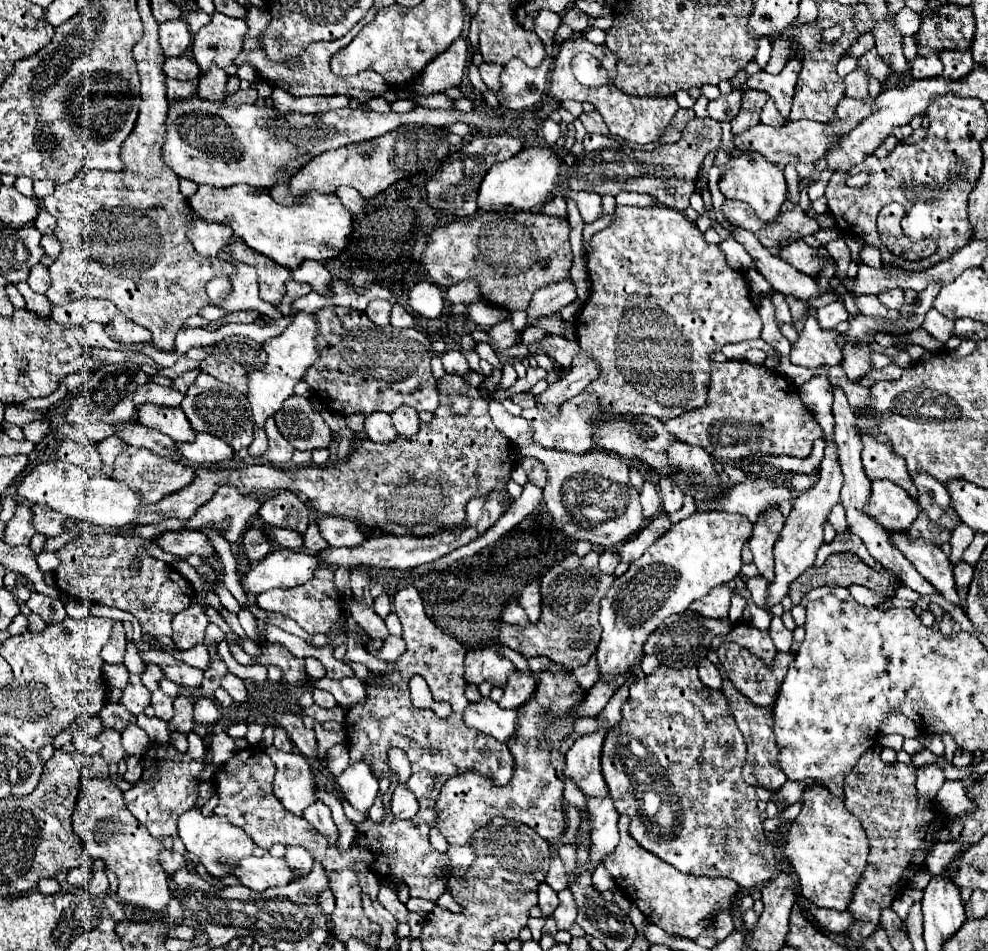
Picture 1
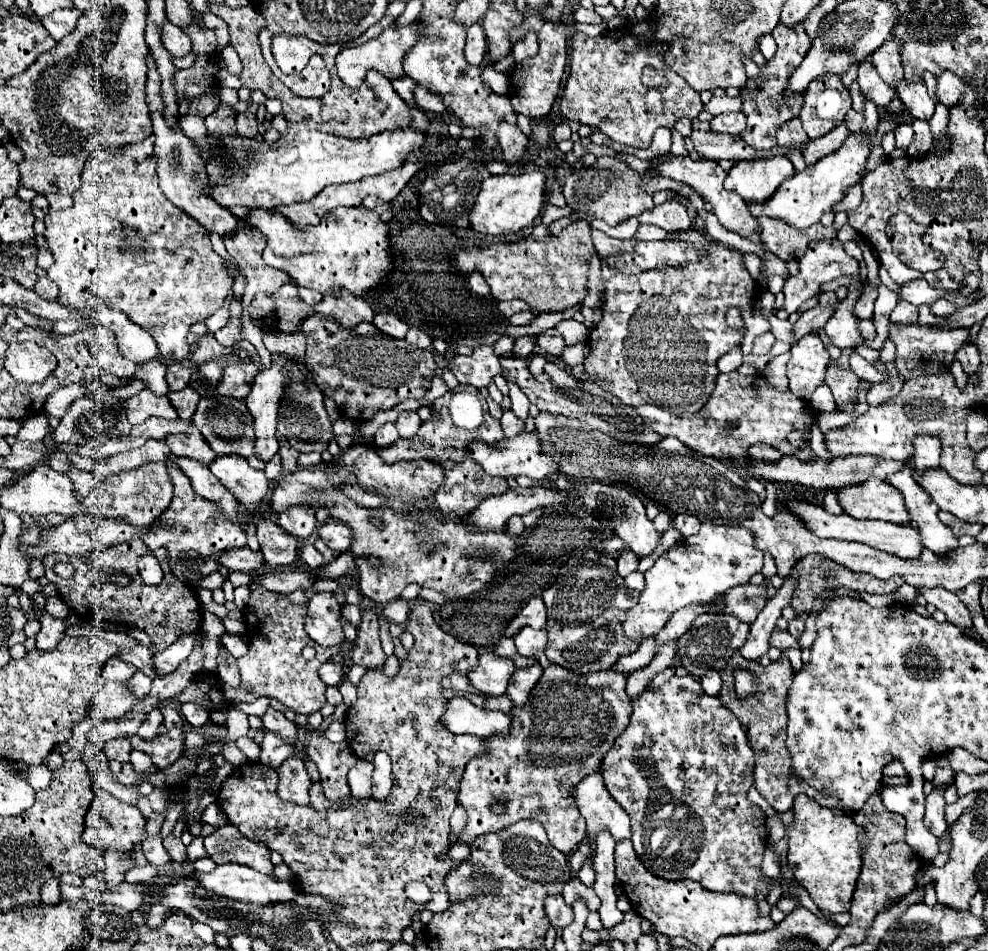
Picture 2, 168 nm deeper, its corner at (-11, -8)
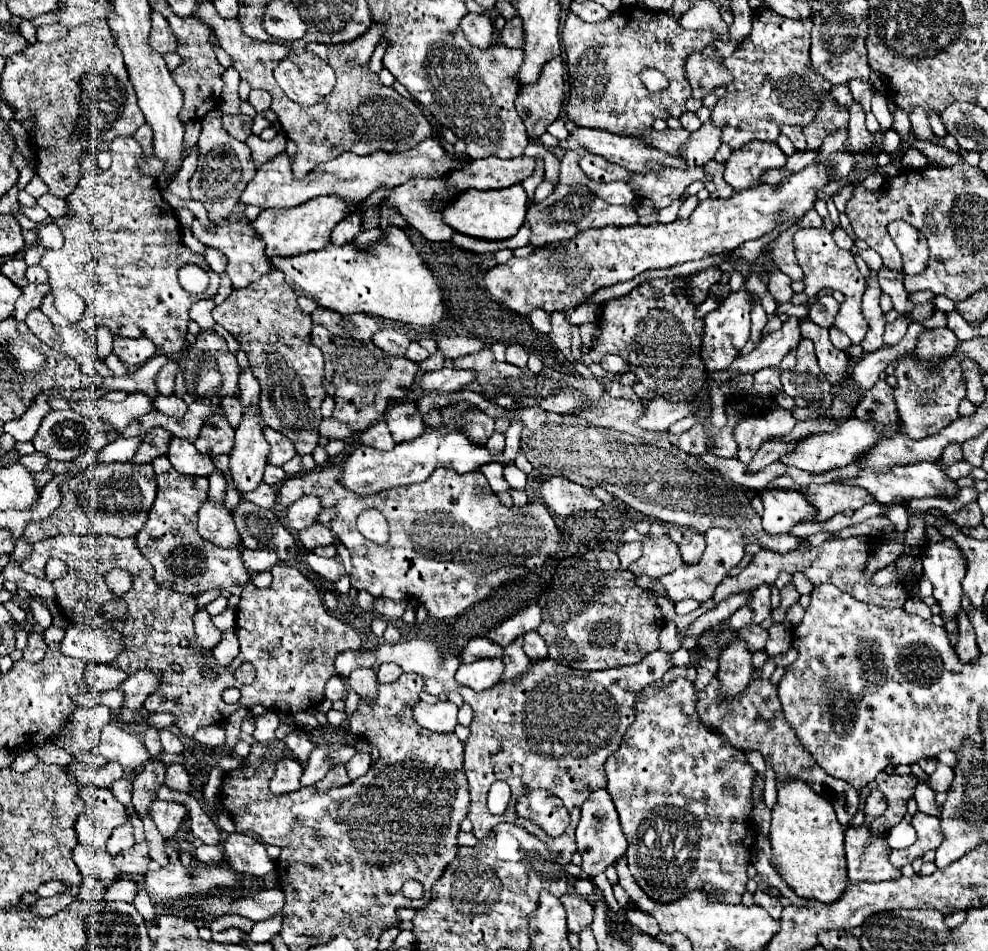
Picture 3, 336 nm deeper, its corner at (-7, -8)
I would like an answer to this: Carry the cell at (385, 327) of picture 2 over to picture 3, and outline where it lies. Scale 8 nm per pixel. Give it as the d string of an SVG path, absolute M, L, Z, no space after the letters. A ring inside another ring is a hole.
M383 328L377 332L377 338L373 338L373 344L377 348L385 350L387 354L401 358L401 356L405 356L405 350L411 344L411 340L407 334L399 332L399 330L385 330Z

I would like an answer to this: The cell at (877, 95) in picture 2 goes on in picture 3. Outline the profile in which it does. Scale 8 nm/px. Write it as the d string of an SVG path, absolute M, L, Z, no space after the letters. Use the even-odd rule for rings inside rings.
M849 82L849 90L853 94L853 100L861 104L863 112L871 112L871 98L873 98L871 88L873 86L869 82Z

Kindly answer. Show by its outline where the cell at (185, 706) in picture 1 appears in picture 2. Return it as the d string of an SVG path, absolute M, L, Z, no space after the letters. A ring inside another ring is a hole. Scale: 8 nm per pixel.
M187 724L181 728L171 728L167 734L151 740L143 740L139 736L127 736L127 740L131 742L133 748L151 754L153 764L163 770L181 758L185 750L185 730L187 730Z

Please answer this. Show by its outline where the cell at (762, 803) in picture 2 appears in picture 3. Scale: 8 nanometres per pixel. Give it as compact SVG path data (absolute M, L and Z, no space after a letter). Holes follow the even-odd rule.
M745 751L747 762L753 766L758 774L763 776L766 772L766 766L763 756L758 751Z

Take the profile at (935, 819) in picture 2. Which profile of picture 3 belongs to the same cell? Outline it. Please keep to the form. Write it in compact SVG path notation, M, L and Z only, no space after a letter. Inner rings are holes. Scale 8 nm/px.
M917 812L913 816L913 828L917 830L917 840L915 844L911 844L905 852L899 852L899 850L889 850L889 862L895 866L895 868L903 868L905 864L911 864L915 858L921 858L927 850L937 850L937 846L941 844L941 828L939 828L939 822L937 822L937 816L927 816L927 814L921 814Z

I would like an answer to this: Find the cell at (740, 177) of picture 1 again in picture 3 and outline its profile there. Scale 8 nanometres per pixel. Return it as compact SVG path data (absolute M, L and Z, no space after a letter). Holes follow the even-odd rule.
M749 142L729 156L725 162L725 182L735 192L755 186L761 174L769 168L785 166L787 156L775 142Z

